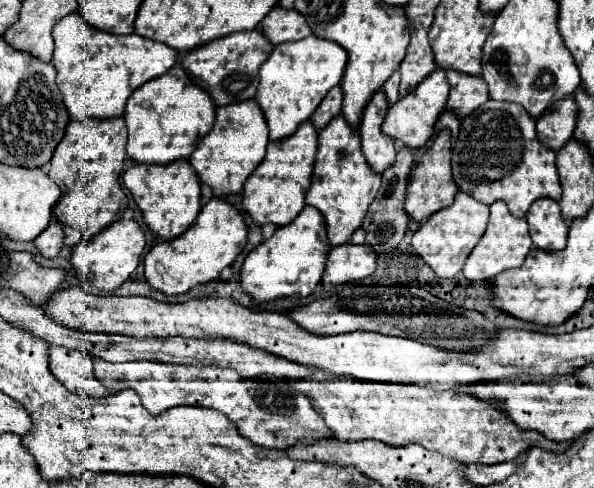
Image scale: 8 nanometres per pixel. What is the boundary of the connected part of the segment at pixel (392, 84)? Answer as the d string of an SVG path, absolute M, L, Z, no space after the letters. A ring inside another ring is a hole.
M394 71L394 75L384 83L384 93L386 93L390 103L394 103L398 99L398 83L400 83L400 73L398 71Z

